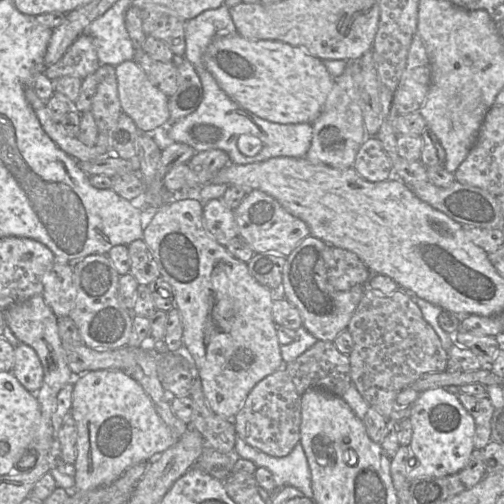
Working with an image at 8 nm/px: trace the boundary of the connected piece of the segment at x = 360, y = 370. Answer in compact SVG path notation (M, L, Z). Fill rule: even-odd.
M367 284L346 329L353 341L349 353L351 384L363 399L389 420L398 394L426 373L446 370L449 359L439 337L423 318L418 305L397 289L390 295L372 291Z

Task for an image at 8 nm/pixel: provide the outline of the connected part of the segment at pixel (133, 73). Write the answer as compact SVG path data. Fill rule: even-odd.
M133 60L115 67L118 96L125 113L142 132L159 128L170 119L169 97L152 84Z

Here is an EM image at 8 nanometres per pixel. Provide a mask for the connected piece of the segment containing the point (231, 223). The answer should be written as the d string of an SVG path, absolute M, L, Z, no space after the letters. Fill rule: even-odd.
M212 199L203 206L204 225L210 236L225 246L238 235L234 212L222 199Z

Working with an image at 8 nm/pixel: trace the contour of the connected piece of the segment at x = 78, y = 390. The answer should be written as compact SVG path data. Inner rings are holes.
M99 369L76 376L70 413L77 426L74 491L110 485L128 468L151 462L179 438L162 421L143 387L121 370Z

